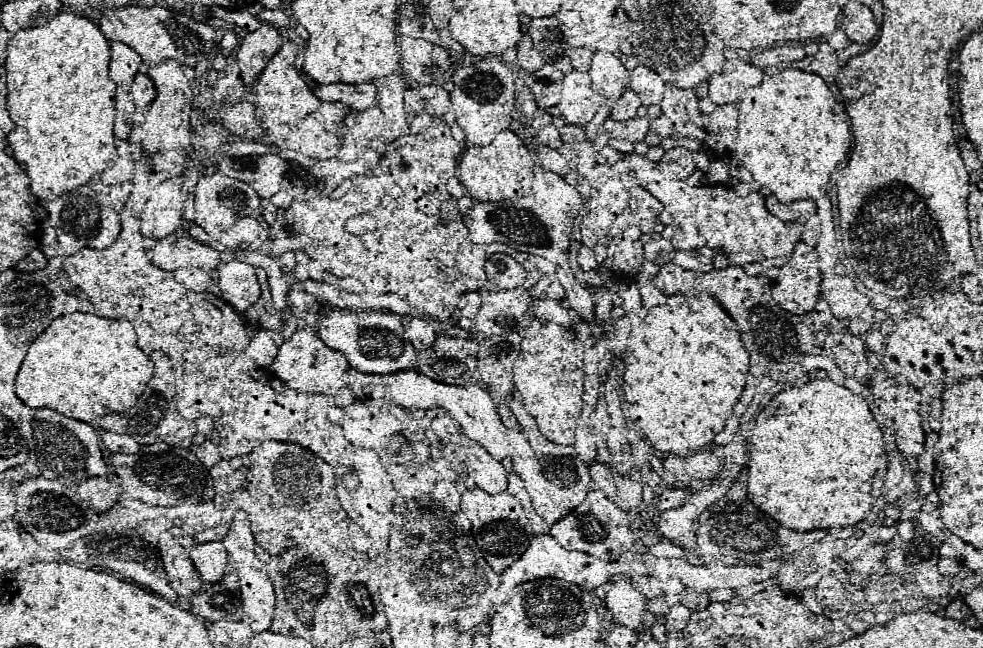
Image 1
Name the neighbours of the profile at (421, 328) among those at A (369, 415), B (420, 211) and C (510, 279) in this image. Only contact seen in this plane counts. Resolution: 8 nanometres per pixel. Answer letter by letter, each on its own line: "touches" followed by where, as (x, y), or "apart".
A: apart
B: touches (421, 315)
C: apart

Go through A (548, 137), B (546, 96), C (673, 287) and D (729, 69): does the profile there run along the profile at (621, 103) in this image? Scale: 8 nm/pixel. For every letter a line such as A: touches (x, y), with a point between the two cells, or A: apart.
A: apart
B: apart
C: apart
D: apart

